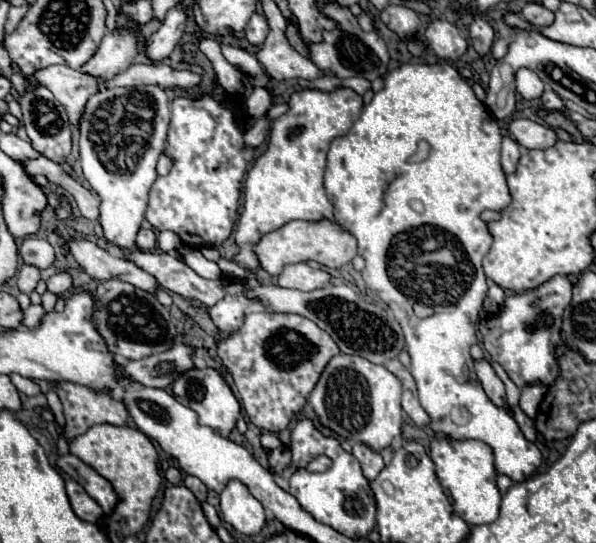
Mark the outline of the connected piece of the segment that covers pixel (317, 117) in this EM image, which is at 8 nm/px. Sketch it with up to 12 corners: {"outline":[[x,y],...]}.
{"outline":[[352,89],[292,93],[244,181],[236,243],[334,219],[324,169]]}

